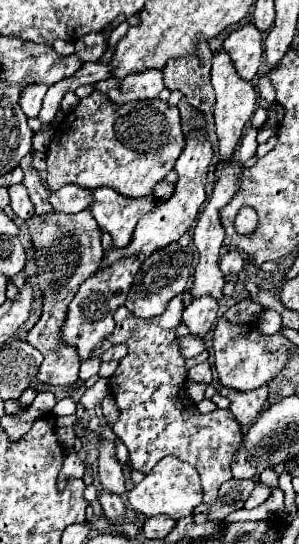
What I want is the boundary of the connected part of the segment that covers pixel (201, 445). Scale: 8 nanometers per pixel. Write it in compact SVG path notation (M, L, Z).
M178 294L168 302L164 314L154 316L154 318L138 318L134 316L126 306L120 306L114 312L114 322L116 328L108 336L112 344L126 344L128 354L120 360L116 372L110 378L110 392L112 398L116 400L116 406L120 410L120 418L116 424L112 424L112 430L128 448L130 467L148 474L152 466L164 458L166 454L172 454L188 464L192 464L200 478L202 478L202 488L204 488L204 504L212 504L216 500L220 484L232 480L232 470L230 470L230 460L232 452L240 446L240 424L236 424L232 412L228 410L214 410L212 414L200 414L196 404L188 398L186 394L186 362L178 350L178 340L176 340L176 328L182 322L182 312L184 312L184 294Z

